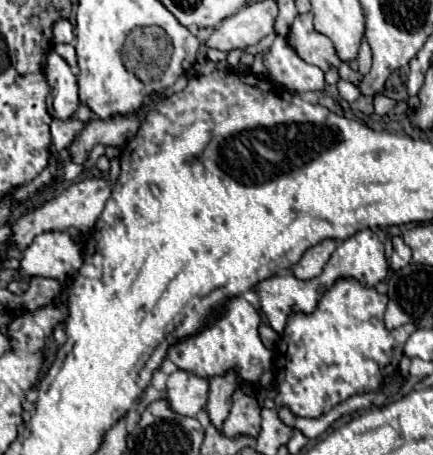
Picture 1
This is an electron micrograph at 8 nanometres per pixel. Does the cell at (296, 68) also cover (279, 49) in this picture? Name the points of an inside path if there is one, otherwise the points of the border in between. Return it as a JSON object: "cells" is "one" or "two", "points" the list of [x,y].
{"cells":"one","points":[[292,70]]}

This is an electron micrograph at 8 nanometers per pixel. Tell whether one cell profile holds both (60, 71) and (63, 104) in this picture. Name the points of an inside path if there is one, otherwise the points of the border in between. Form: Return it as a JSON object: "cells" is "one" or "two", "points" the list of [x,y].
{"cells":"one","points":[[62,104]]}

